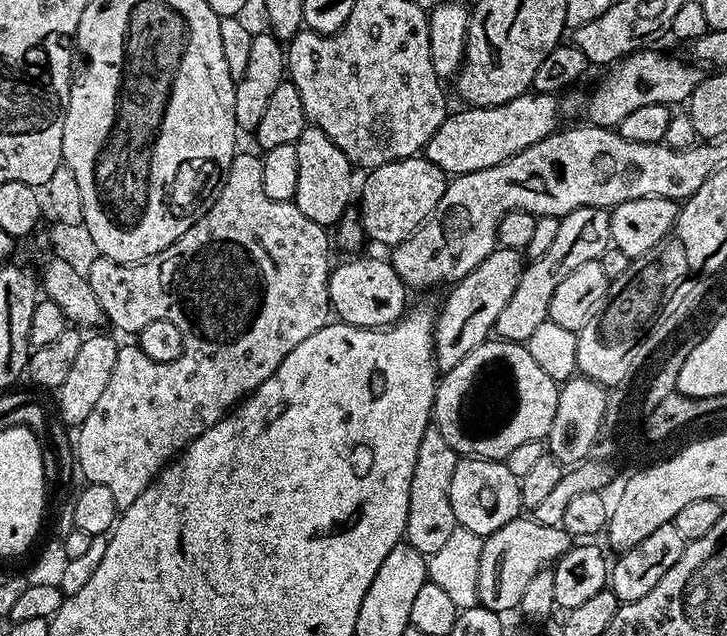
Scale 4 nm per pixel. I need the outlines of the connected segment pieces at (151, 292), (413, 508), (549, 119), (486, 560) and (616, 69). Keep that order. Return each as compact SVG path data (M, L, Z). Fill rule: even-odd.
M240 150L230 162L228 177L225 178L223 186L220 187L216 201L209 204L208 213L202 218L198 218L198 222L194 222L194 226L190 226L190 230L186 230L186 234L182 234L170 246L166 246L166 250L159 251L150 259L141 260L136 264L120 264L101 256L95 257L96 260L91 264L90 270L88 269L87 277L95 298L103 308L105 319L110 324L112 322L120 330L138 332L147 323L163 318L174 323L182 332L184 354L175 359L172 366L156 368L156 374L154 374L156 378L152 378L152 368L136 368L136 358L118 356L114 364L114 371L110 376L109 385L106 386L105 392L98 397L98 403L94 406L94 410L90 410L90 418L86 418L86 422L79 424L77 432L80 433L75 433L74 436L74 464L79 475L81 472L85 476L83 479L89 484L108 487L110 494L114 494L117 509L128 508L134 502L134 498L138 498L138 494L142 494L142 490L146 490L148 485L155 480L158 473L164 469L165 464L169 463L181 450L187 448L191 440L198 438L210 426L218 423L220 417L225 415L229 409L251 395L252 391L262 382L266 382L266 378L270 378L270 374L274 374L274 370L278 370L278 366L282 366L286 354L290 354L290 350L294 350L294 346L306 342L306 338L310 338L310 334L322 330L325 324L329 323L328 274L330 263L328 264L328 244L330 248L330 232L325 225L314 222L311 218L306 218L302 214L302 210L298 210L295 202L271 200L267 196L266 189L262 186L261 157L255 156L252 152Z
M430 426L426 434L422 434L422 442L418 445L418 462L414 462L414 478L410 478L410 508L406 518L404 540L414 550L418 550L425 558L432 556L450 538L450 533L458 526L454 518L454 509L450 507L450 478L454 478L454 466L458 453L452 449L450 442L442 438L435 426Z
M527 91L510 102L502 102L489 108L461 107L461 112L449 111L448 117L434 130L434 138L424 147L425 160L434 162L445 174L453 177L470 174L474 170L486 170L498 166L511 156L517 156L534 142L551 136L557 131L560 120L560 104L555 95Z
M521 514L506 522L502 530L484 537L482 562L478 562L476 598L481 608L489 608L501 614L519 609L526 585L538 570L549 567L570 546L570 537L563 528L542 526L531 515Z
M656 50L631 52L622 60L616 61L607 69L608 72L600 80L600 85L592 92L588 100L587 123L596 124L600 128L615 129L638 106L683 105L690 98L694 86L698 86L702 75L701 69L687 59L679 60L676 56L667 56Z

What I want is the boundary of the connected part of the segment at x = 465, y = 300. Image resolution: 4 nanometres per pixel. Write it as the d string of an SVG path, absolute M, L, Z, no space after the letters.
M497 247L470 274L451 285L444 306L436 317L436 331L432 334L432 343L436 349L436 367L441 373L449 372L470 350L474 350L493 335L498 314L502 314L506 302L510 302L510 294L514 294L514 286L518 286L522 271L521 253Z

